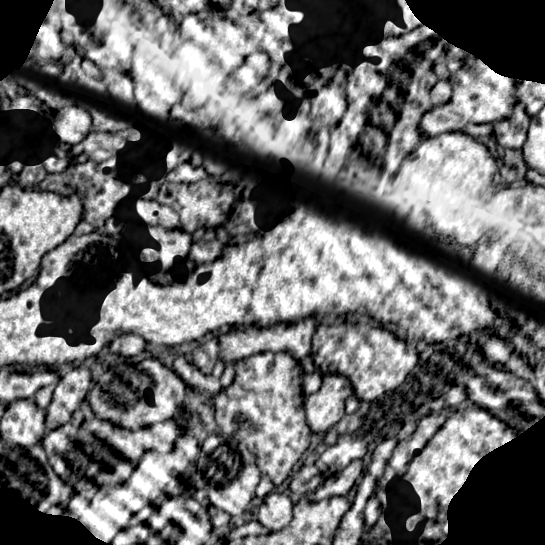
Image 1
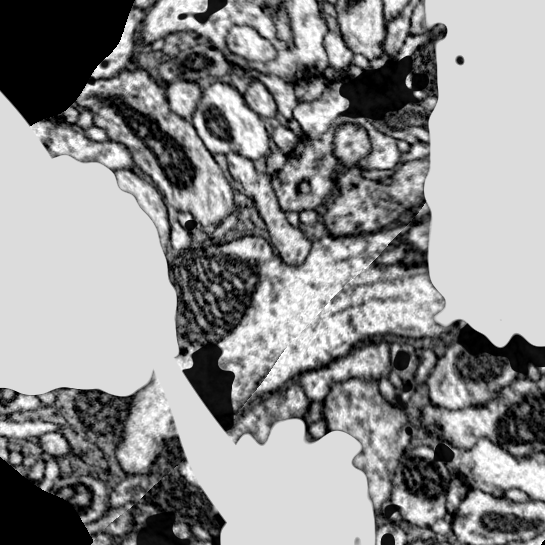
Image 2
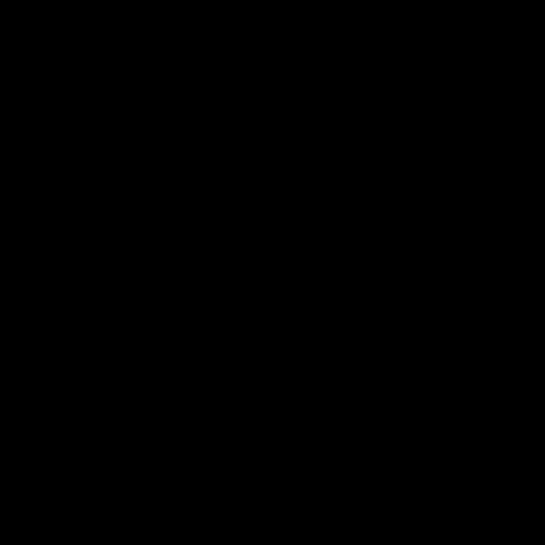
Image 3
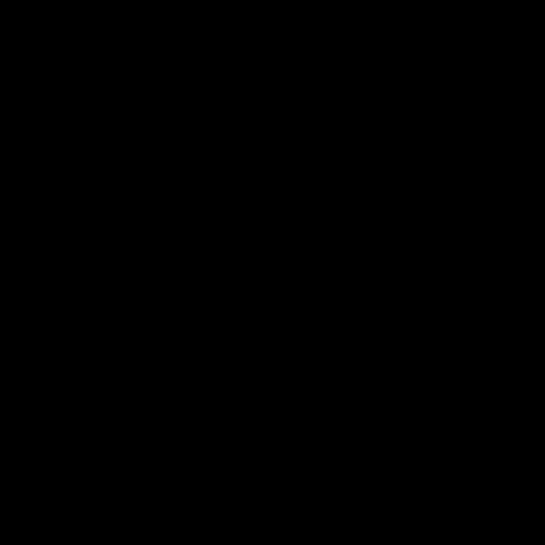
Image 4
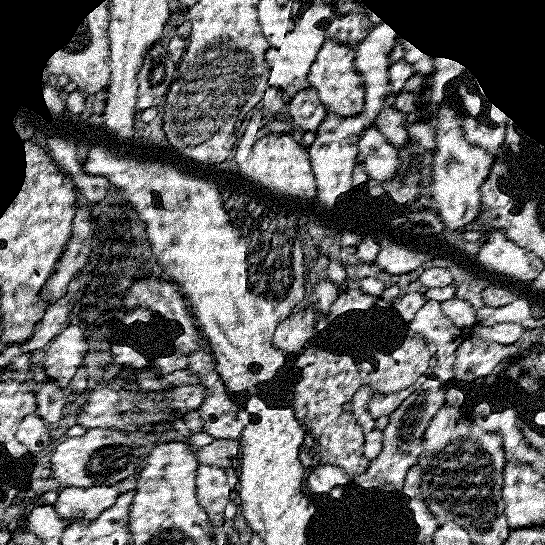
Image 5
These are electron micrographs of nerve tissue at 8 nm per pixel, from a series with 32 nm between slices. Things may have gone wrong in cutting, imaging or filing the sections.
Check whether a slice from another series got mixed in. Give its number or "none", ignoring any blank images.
none

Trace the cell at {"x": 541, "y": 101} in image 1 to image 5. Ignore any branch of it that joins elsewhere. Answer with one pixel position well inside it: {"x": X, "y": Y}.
{"x": 339, "y": 84}

